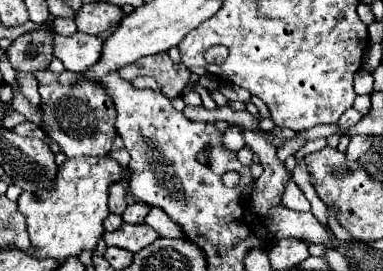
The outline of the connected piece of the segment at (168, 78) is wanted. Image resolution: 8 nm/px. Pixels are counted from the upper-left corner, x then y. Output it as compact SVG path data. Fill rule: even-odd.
M155 54L121 68L119 76L129 82L133 82L137 76L151 76L157 80L167 98L179 98L189 80L189 68L183 64L173 64L169 54Z

